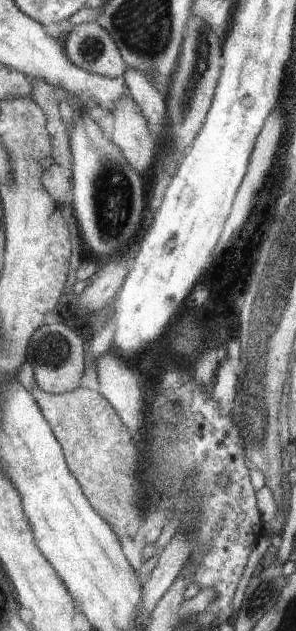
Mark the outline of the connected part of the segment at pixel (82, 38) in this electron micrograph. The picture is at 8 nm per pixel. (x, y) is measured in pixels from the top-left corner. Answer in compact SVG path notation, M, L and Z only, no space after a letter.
M97 22L77 24L68 29L63 43L71 62L83 70L108 78L124 77L125 60L110 32L103 30Z

